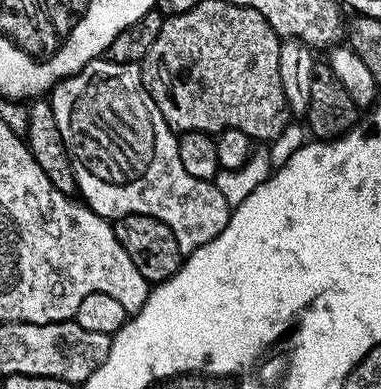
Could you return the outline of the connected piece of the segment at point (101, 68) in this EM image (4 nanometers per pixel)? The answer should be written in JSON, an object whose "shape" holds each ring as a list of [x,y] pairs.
{"shape":[[[106,57],[85,64],[76,75],[60,79],[49,95],[57,129],[65,141],[71,158],[75,185],[82,202],[102,219],[114,221],[123,215],[148,215],[165,221],[177,237],[183,256],[192,255],[201,245],[213,241],[229,221],[232,208],[215,188],[214,182],[193,177],[181,165],[176,132],[165,121],[161,109],[153,101],[143,83],[143,73],[137,63],[112,63]]]}

